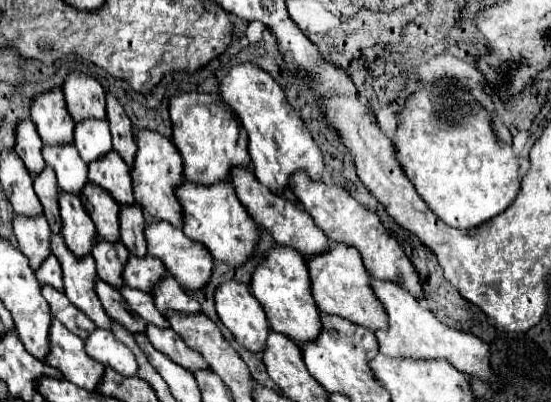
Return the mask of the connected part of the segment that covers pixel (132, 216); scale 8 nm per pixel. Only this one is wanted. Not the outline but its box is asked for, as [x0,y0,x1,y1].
[119,204,147,256]

